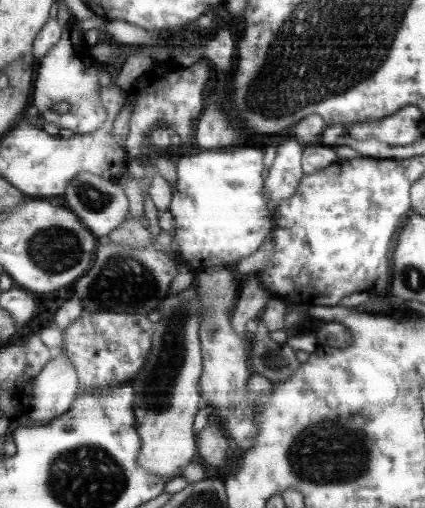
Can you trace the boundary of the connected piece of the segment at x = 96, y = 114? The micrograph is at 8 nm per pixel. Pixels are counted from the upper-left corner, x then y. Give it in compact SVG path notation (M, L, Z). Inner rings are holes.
M70 19L63 27L62 36L55 47L39 62L38 79L35 82L35 95L32 105L39 109L41 117L51 123L57 123L59 129L68 129L74 134L97 131L106 120L107 112L100 99L99 75L108 66L98 62L85 45L84 36L79 30L79 20ZM60 101L66 101L70 108L65 113L53 113L53 107Z

